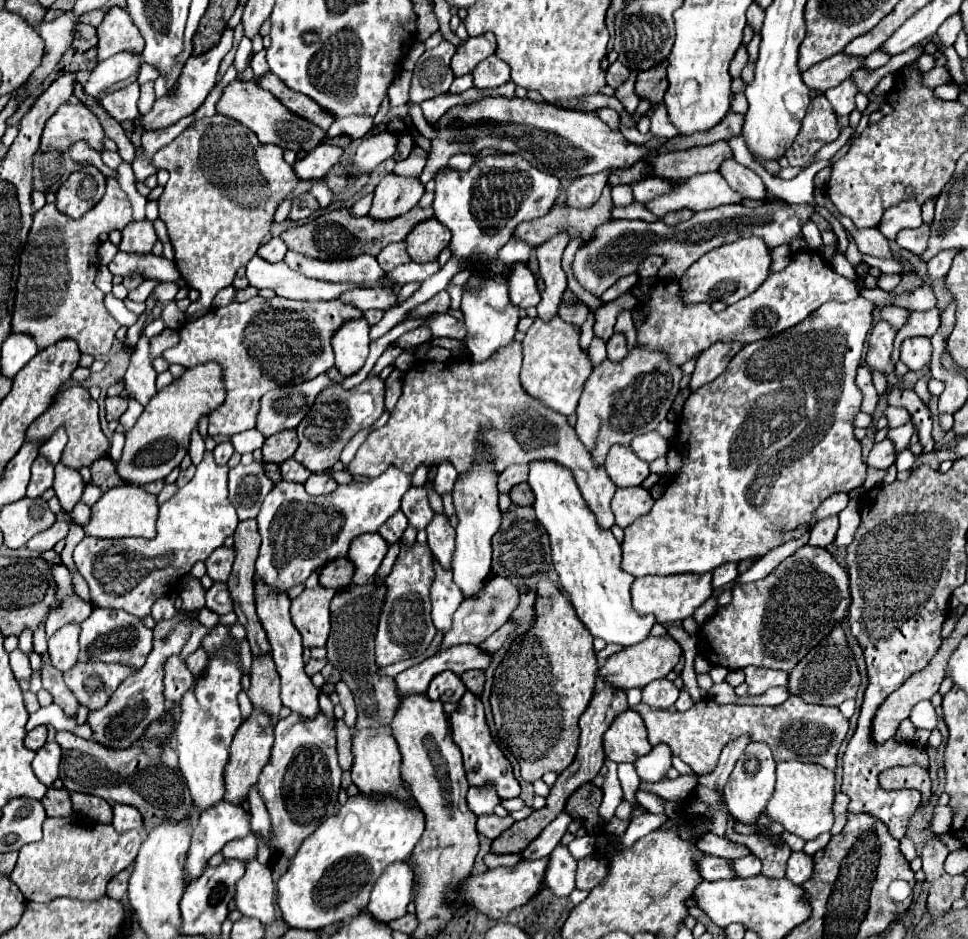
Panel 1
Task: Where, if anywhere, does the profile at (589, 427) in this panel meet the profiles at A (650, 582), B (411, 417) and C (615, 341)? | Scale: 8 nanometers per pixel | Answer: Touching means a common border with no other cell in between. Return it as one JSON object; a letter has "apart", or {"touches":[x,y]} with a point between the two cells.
{"A":"apart","B":{"touches":[586,447]},"C":{"touches":[617,360]}}

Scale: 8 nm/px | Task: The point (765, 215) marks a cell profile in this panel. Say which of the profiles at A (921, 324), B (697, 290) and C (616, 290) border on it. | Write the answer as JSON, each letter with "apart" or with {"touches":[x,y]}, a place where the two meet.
{"A":"apart","B":{"touches":[725,245]},"C":{"touches":[616,281]}}

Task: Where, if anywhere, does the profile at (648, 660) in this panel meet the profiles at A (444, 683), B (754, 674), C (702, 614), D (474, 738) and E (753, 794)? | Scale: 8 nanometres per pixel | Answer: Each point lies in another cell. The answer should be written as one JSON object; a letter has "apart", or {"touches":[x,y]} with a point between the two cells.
{"A":"apart","B":"apart","C":"apart","D":"apart","E":"apart"}

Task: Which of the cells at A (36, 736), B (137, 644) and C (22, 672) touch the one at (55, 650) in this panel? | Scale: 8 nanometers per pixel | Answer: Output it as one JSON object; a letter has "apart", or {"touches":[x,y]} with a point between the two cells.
{"A":"apart","B":{"touches":[78,642]},"C":"apart"}

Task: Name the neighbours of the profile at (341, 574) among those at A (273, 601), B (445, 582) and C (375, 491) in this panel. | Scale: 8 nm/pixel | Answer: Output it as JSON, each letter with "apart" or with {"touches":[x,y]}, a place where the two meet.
{"A":"apart","B":"apart","C":{"touches":[332,560]}}

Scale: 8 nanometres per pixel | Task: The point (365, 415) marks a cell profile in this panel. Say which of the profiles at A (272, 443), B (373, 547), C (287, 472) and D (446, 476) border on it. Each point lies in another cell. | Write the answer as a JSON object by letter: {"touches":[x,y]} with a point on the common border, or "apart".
{"A":{"touches":[298,442]},"B":"apart","C":{"touches":[302,464]},"D":"apart"}

